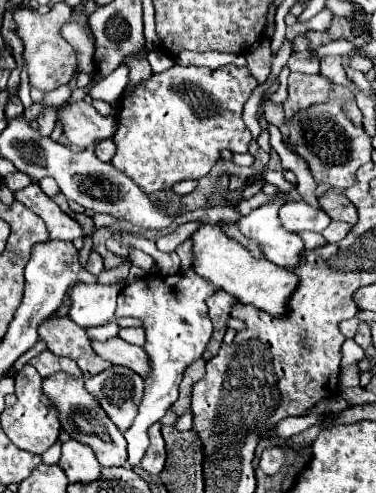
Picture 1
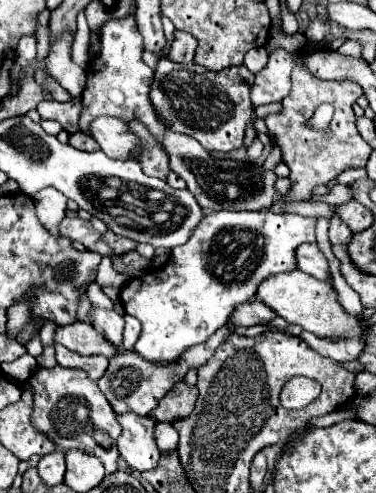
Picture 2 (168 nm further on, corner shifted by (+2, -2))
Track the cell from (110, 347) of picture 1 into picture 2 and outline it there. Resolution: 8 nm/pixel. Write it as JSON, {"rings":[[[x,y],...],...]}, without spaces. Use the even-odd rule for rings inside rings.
{"rings":[[[70,323],[64,327],[56,327],[54,331],[54,343],[64,345],[70,351],[76,351],[80,355],[106,355],[108,359],[114,357],[118,351],[114,351],[114,347],[110,347],[110,343],[106,339],[102,339],[102,335],[98,335],[98,331],[94,327],[90,327],[88,323]]]}

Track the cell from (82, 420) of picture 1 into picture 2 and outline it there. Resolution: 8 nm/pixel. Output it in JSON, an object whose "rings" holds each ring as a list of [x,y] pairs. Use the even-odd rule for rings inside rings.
{"rings":[[[60,365],[52,369],[38,367],[26,381],[26,387],[30,387],[34,395],[34,411],[30,421],[38,433],[46,435],[62,451],[80,449],[96,455],[104,463],[106,473],[112,473],[118,467],[116,439],[122,427],[112,405],[102,395],[102,391],[98,391],[96,381],[92,381],[86,371],[66,369]]]}

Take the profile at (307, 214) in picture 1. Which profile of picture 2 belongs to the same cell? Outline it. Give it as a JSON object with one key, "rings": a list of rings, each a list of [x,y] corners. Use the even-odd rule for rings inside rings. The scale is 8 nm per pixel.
{"rings":[[[212,211],[206,213],[190,243],[176,247],[172,259],[162,269],[150,269],[146,275],[132,279],[122,291],[122,305],[128,315],[138,317],[142,331],[136,343],[136,351],[150,361],[174,361],[180,359],[186,347],[202,343],[218,327],[226,325],[236,305],[250,303],[256,299],[258,285],[278,273],[290,273],[298,269],[296,265],[296,247],[302,243],[314,243],[316,219],[292,215],[292,213],[272,213],[272,211]]]}

